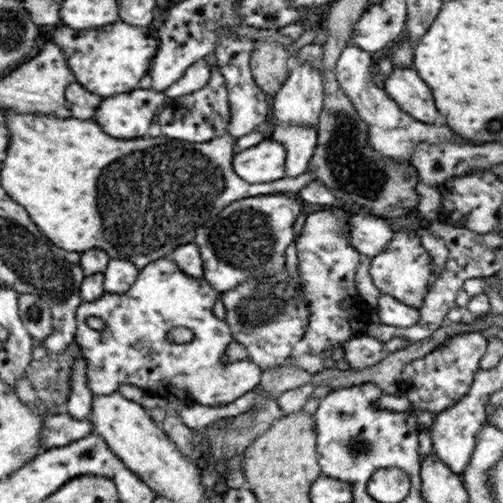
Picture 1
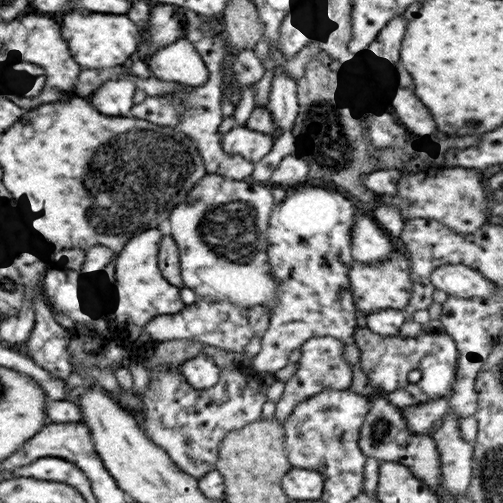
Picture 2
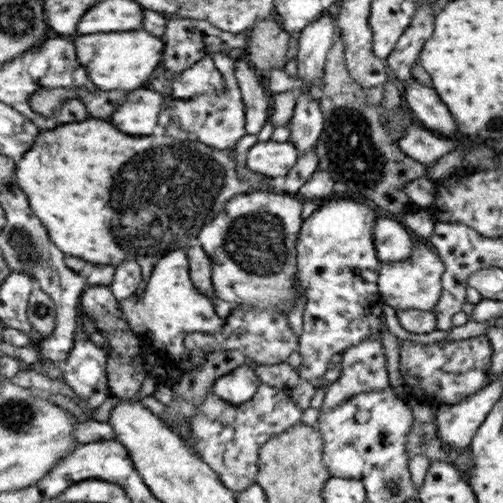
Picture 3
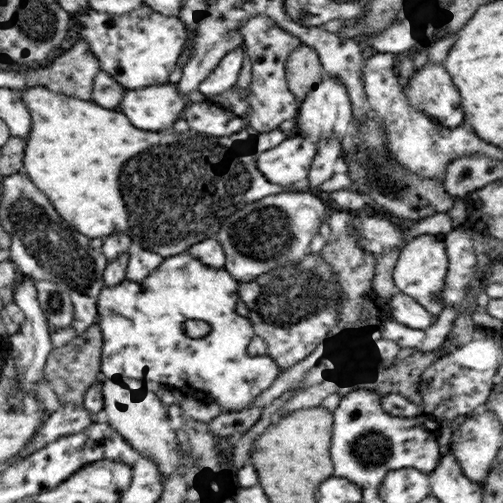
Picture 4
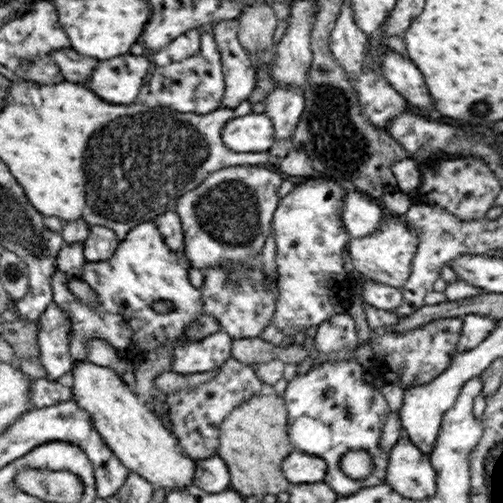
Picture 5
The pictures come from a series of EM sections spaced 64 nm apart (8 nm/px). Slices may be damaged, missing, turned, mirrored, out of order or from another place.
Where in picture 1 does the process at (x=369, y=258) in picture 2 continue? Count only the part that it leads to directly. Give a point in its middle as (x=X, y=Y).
(x=370, y=235)

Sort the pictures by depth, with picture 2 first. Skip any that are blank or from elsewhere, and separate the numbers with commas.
2, 3, 5, 1, 4

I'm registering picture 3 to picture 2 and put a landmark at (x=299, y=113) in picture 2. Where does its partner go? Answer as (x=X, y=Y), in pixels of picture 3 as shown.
(x=323, y=123)

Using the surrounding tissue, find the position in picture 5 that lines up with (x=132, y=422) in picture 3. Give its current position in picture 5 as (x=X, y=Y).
(x=98, y=387)

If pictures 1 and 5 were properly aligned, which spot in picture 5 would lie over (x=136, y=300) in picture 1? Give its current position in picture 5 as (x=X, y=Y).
(x=116, y=266)

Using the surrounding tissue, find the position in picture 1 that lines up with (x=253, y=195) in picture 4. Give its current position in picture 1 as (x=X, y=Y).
(x=228, y=199)

